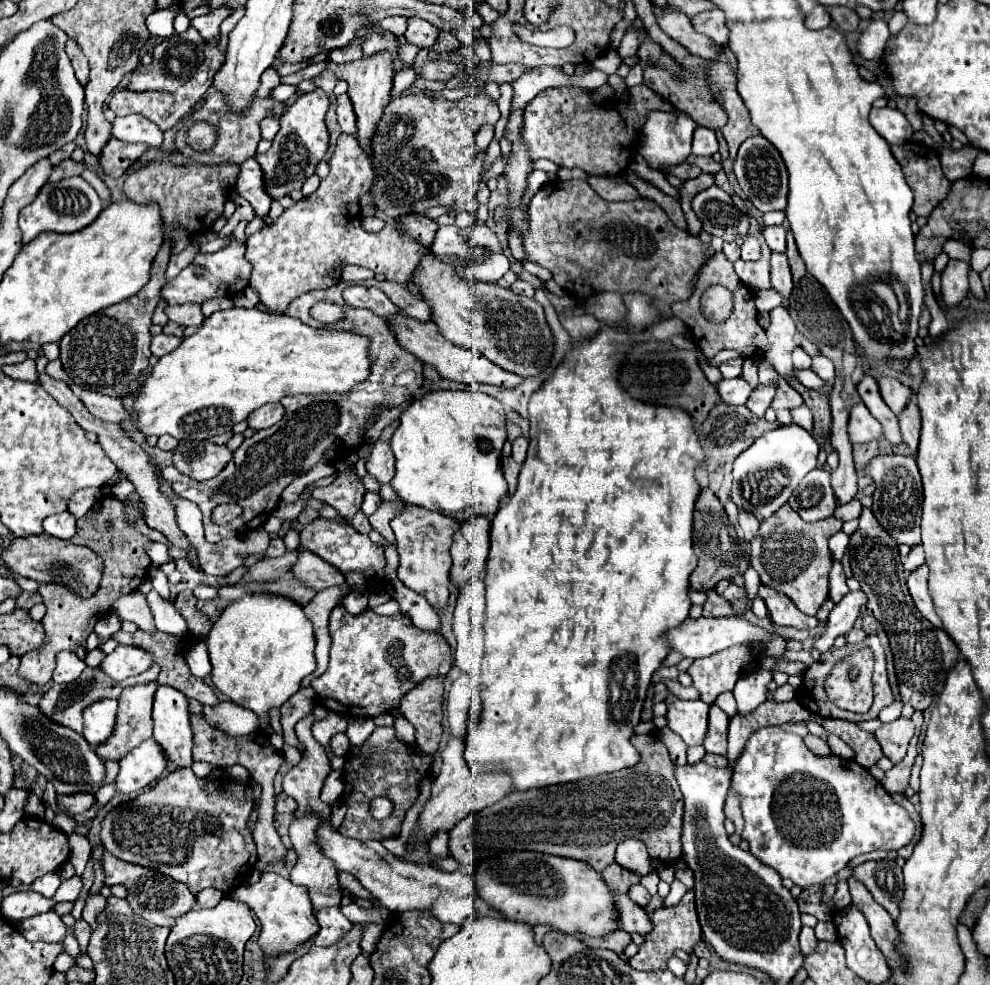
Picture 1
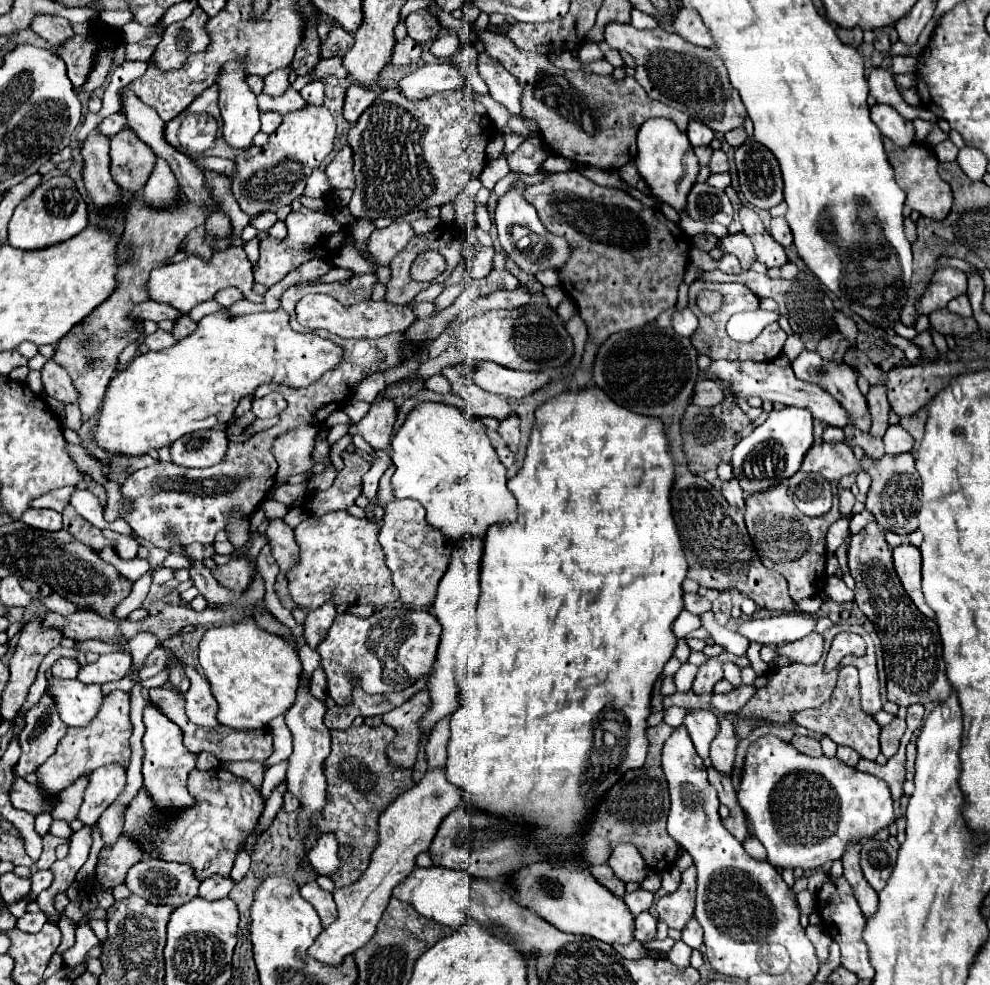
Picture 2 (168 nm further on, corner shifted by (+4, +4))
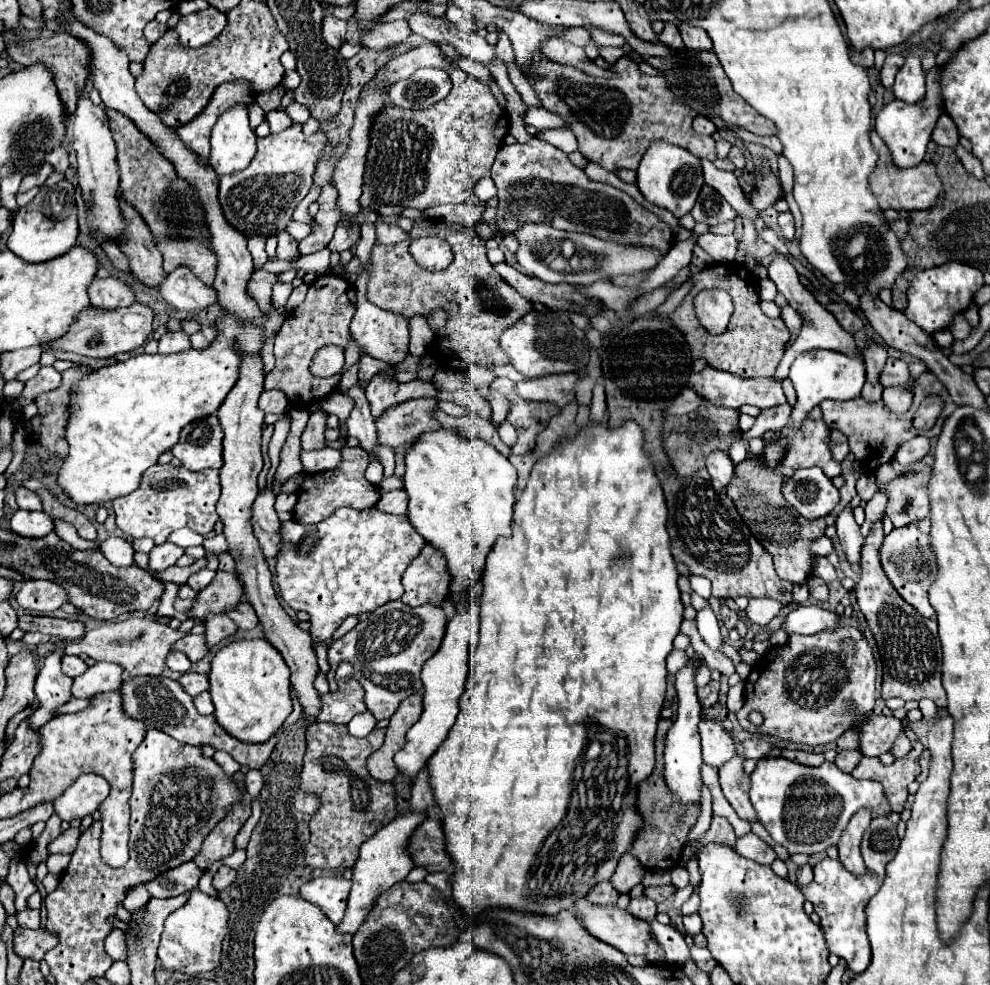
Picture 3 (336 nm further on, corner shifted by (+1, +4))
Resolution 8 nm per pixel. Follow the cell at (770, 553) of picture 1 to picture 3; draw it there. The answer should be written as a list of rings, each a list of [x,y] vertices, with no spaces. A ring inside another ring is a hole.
[[[849,455],[841,463],[841,467],[843,467],[843,475],[845,475],[845,485],[839,489],[841,491],[839,505],[821,519],[805,519],[805,517],[797,515],[797,511],[793,511],[793,507],[789,507],[789,503],[785,503],[785,497],[781,495],[783,477],[775,469],[765,467],[765,463],[761,463],[757,459],[745,459],[739,465],[735,465],[735,475],[727,487],[727,495],[733,499],[739,515],[745,519],[747,527],[753,531],[757,541],[771,553],[775,571],[781,579],[787,579],[791,583],[805,583],[809,579],[811,569],[813,569],[811,567],[813,555],[809,551],[809,545],[817,537],[823,537],[825,527],[833,525],[837,521],[839,513],[857,495],[855,481],[861,477],[861,473],[865,473],[865,467],[861,467],[861,463],[857,463],[853,459],[853,455]]]

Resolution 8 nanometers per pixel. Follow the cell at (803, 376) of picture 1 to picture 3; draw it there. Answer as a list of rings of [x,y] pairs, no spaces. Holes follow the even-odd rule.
[[[783,305],[783,307],[779,307],[779,311],[781,311],[781,319],[785,321],[785,325],[787,325],[787,329],[791,331],[791,335],[795,337],[795,335],[799,335],[799,327],[801,327],[801,317],[797,315],[797,311],[793,311],[793,307],[789,307],[789,305]]]

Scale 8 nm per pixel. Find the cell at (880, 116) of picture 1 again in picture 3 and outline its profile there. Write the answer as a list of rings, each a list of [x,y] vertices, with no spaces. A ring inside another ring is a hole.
[[[933,67],[929,69],[929,77],[927,77],[927,93],[923,97],[923,101],[919,101],[917,105],[907,105],[903,101],[891,101],[887,103],[875,117],[875,129],[879,133],[879,137],[885,141],[885,145],[891,151],[893,163],[901,169],[907,167],[915,167],[923,161],[925,153],[927,153],[927,143],[931,141],[931,131],[939,119],[939,115],[943,113],[943,95],[941,95],[941,67]]]

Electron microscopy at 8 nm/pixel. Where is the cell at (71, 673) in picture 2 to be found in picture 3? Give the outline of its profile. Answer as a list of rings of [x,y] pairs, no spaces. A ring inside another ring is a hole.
[[[71,655],[63,657],[63,673],[65,675],[75,677],[75,675],[81,675],[85,669],[87,669],[87,665],[81,657],[71,657]]]

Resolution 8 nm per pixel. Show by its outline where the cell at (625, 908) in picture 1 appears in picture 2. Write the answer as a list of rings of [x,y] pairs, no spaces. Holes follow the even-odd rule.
[[[644,911],[644,913],[636,915],[634,921],[636,921],[634,937],[638,941],[650,941],[654,937],[654,933],[656,933],[656,919],[648,911]]]

